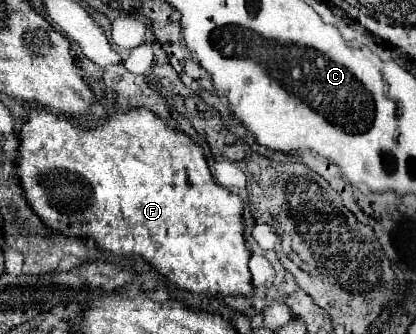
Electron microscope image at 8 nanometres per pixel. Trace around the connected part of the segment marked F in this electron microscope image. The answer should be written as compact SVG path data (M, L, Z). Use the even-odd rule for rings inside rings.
M33 108L29 116L23 122L21 128L21 146L19 146L19 184L25 192L25 198L29 206L39 214L39 218L51 226L53 230L61 232L63 236L75 236L75 238L91 238L97 242L97 246L107 254L121 254L121 256L139 256L147 264L151 264L161 276L165 276L175 288L187 290L193 294L209 292L209 294L225 294L225 296L253 296L253 284L251 284L251 272L249 272L249 250L245 248L243 238L243 204L241 198L227 188L213 182L213 174L207 166L207 160L203 156L203 150L191 142L189 136L183 132L177 132L169 128L161 118L157 118L147 108L135 108L127 110L123 114L115 114L103 122L103 126L85 130L69 122L69 118L57 116L53 112L47 112L45 108Z

